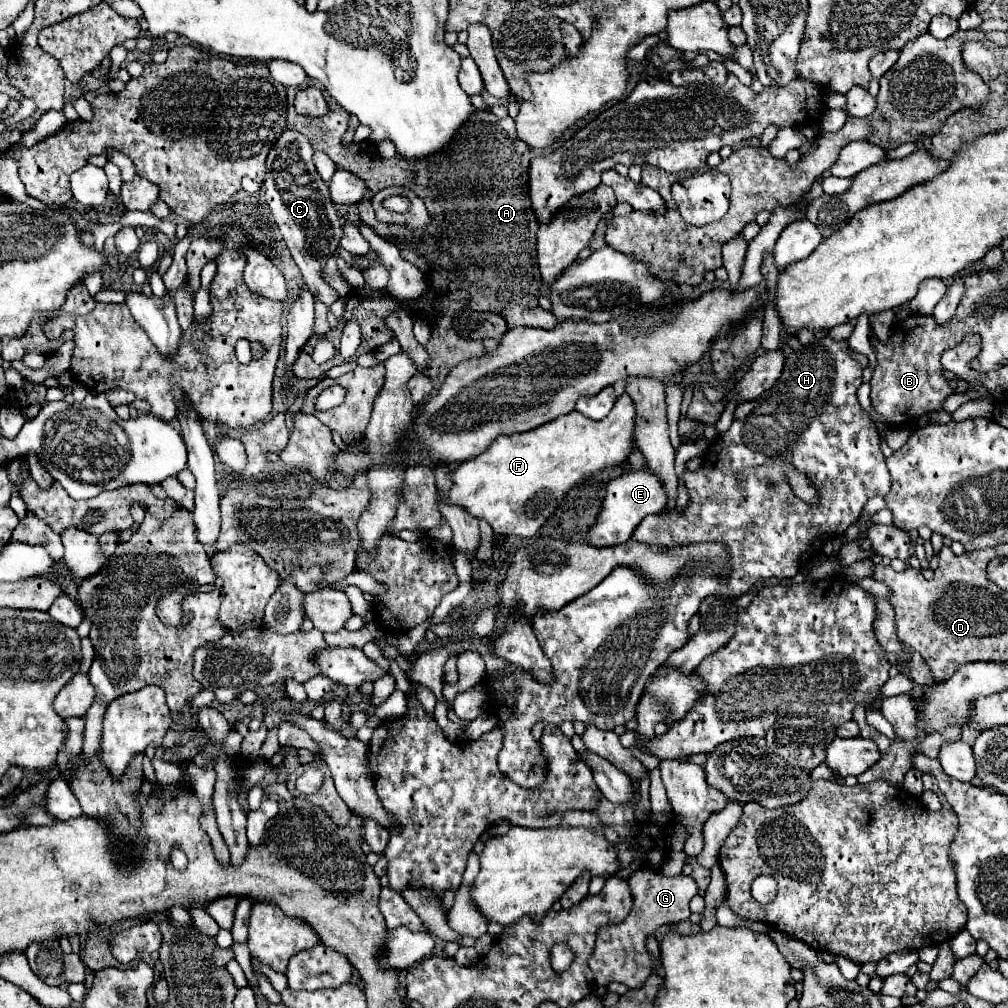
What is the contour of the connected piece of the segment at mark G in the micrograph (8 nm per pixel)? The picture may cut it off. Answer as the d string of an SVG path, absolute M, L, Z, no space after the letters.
M646 867L634 871L628 877L632 891L632 909L628 917L618 925L606 925L596 935L596 947L590 957L590 969L598 985L608 985L612 981L624 983L626 987L642 987L648 975L654 971L654 959L646 949L646 941L662 925L686 921L690 917L690 899L698 893L698 885L692 875L666 877Z

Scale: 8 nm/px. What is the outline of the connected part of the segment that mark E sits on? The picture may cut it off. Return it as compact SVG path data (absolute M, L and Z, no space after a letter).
M640 469L640 471L628 471L616 479L612 479L608 483L606 489L606 497L602 503L602 511L600 517L596 521L596 525L588 531L588 541L590 545L596 547L606 547L606 545L620 545L626 543L632 535L632 531L636 529L636 525L652 513L662 513L664 507L668 503L668 495L664 491L664 483L660 483L660 477L654 475L648 469Z

